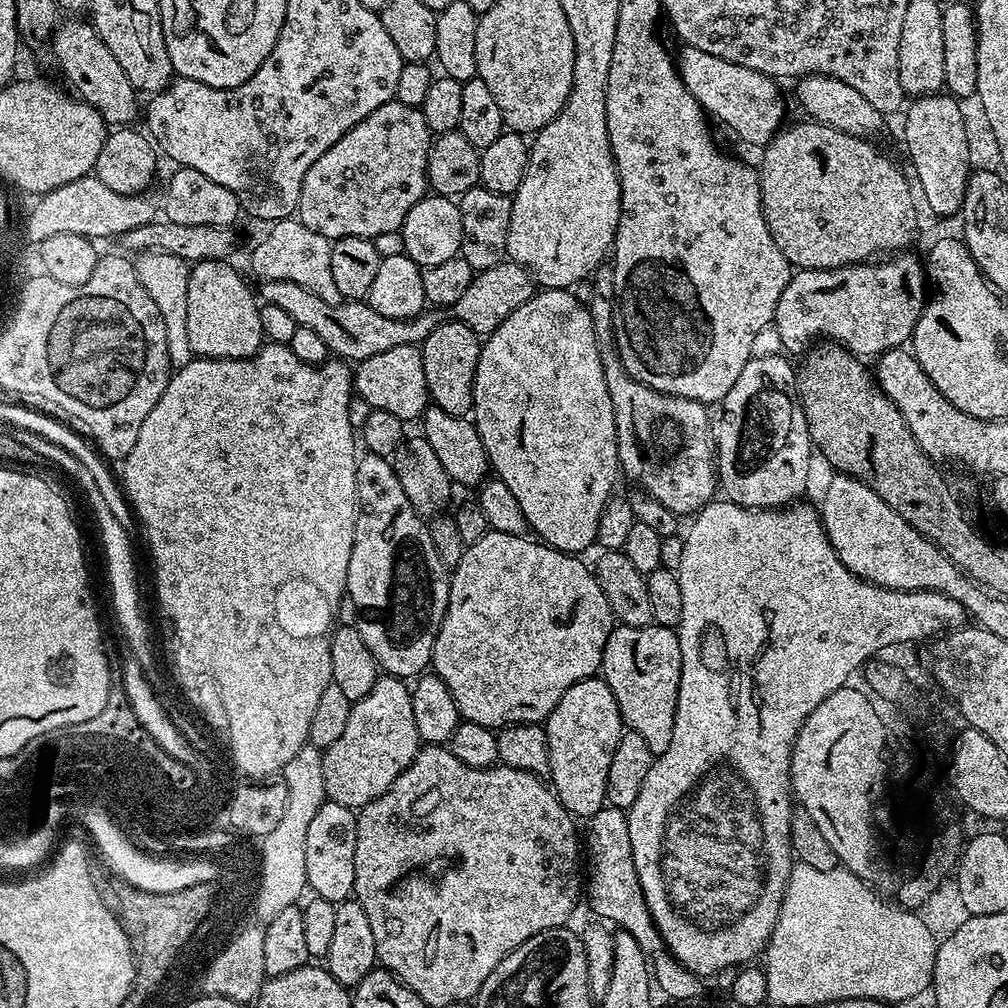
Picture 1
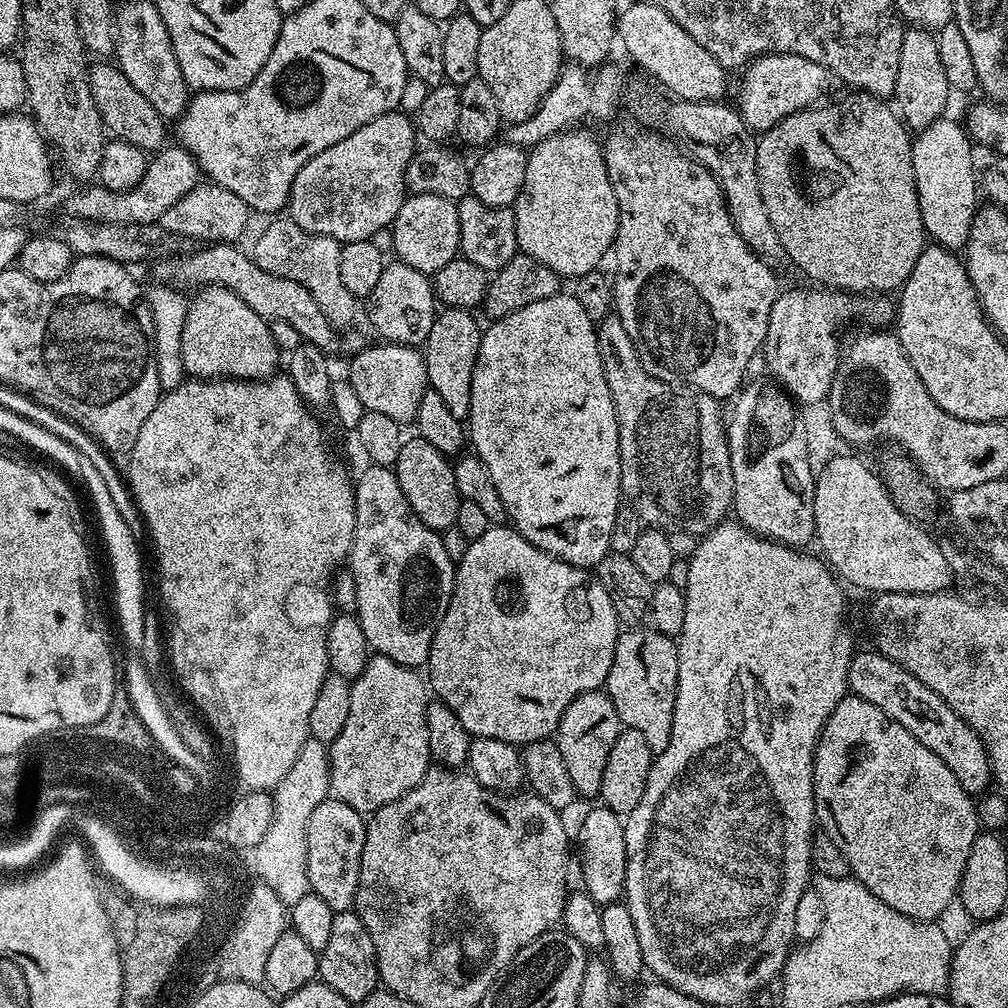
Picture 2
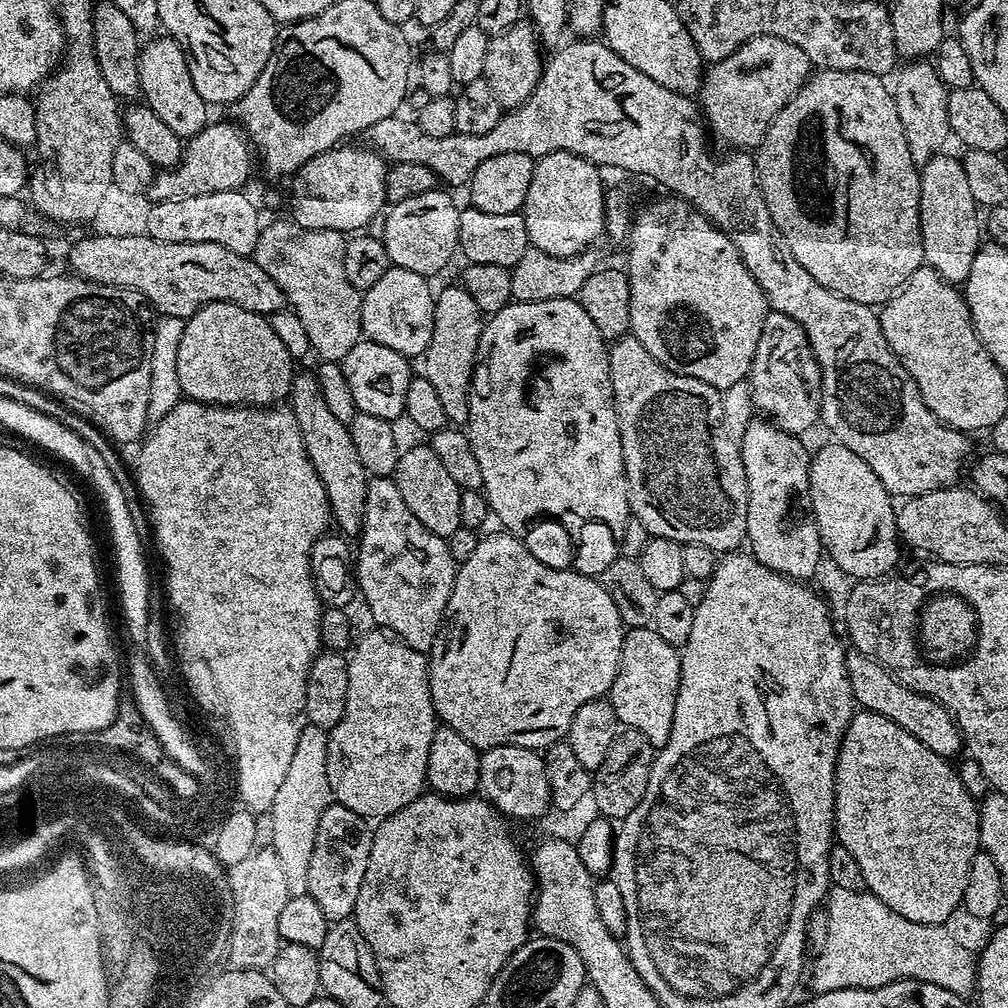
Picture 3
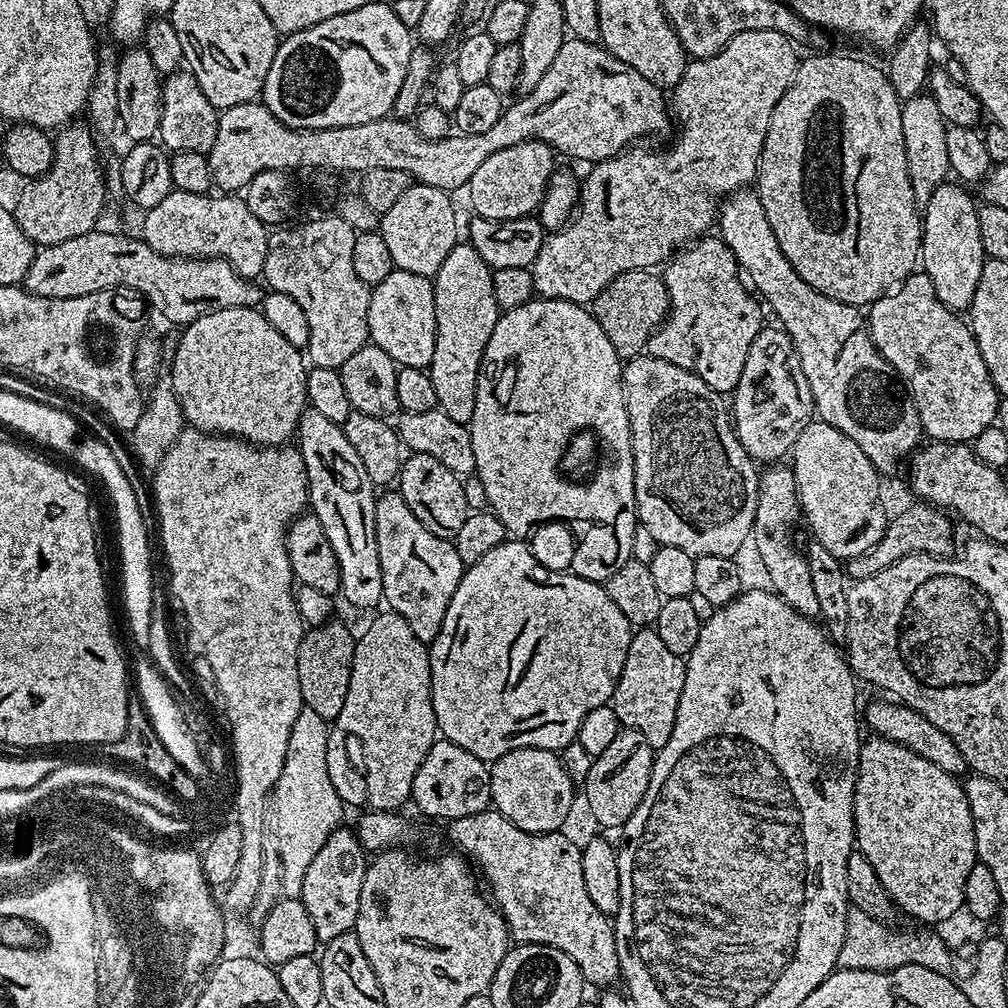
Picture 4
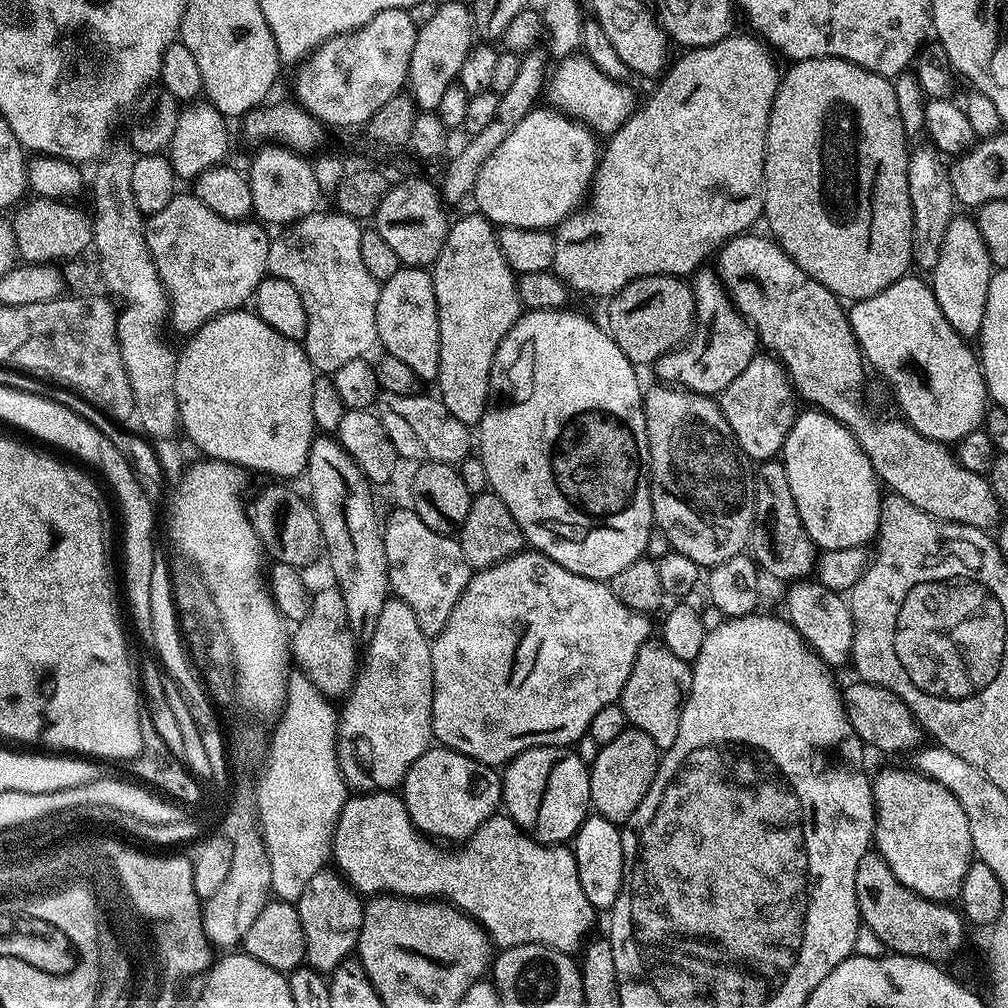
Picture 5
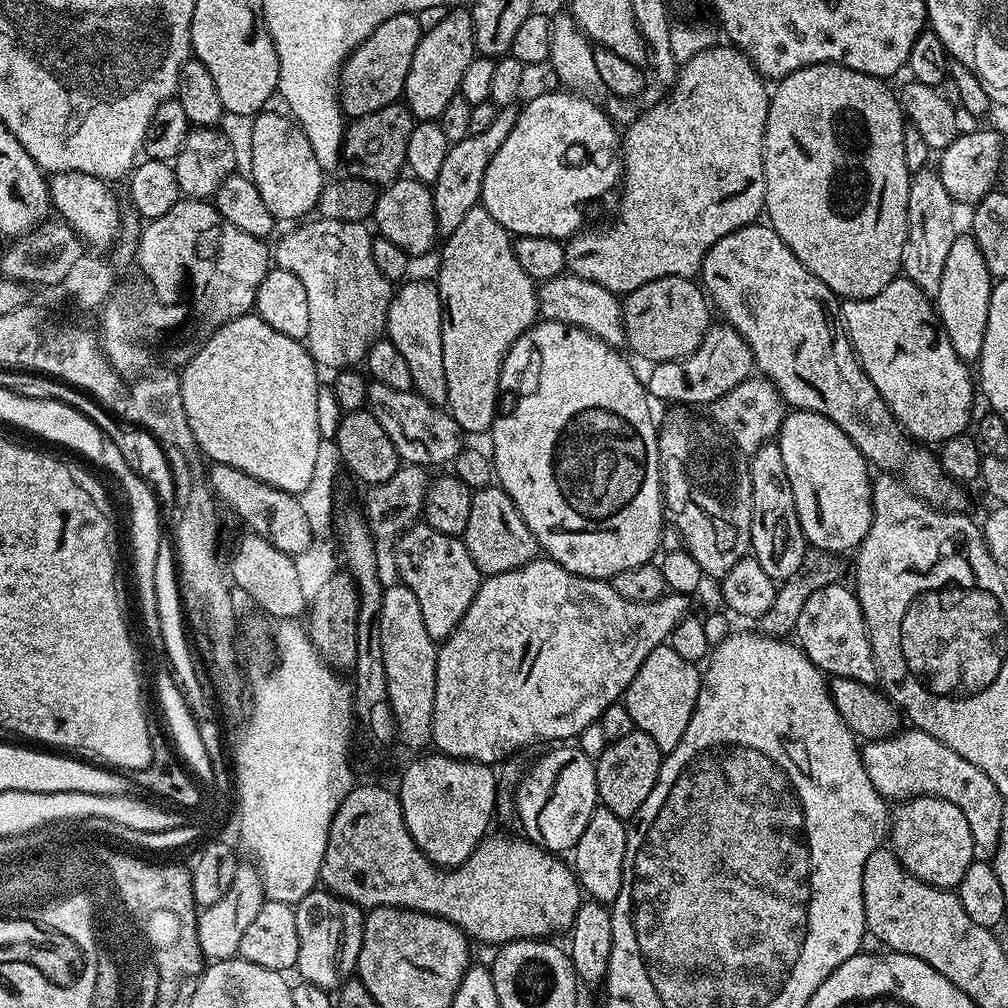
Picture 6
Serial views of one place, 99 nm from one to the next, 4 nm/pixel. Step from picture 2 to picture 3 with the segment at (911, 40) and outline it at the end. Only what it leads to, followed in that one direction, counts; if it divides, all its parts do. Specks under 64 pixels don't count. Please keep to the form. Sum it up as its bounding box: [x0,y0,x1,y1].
[892,60,951,166]

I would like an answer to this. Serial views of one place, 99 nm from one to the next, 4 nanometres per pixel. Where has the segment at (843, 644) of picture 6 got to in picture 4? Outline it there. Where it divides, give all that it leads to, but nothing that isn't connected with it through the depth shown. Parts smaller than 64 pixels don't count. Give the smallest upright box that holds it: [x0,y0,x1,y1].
[751,466,822,618]

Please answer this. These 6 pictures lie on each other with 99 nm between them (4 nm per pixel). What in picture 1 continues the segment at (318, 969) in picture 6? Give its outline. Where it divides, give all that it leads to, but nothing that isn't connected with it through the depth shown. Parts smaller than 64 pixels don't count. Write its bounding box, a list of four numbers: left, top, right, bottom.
[306,799,356,905]

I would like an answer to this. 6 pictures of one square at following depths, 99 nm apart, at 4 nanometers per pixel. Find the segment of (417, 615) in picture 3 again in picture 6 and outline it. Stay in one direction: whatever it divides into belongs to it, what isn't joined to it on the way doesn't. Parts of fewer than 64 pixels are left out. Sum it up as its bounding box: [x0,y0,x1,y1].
[394,522,482,642]

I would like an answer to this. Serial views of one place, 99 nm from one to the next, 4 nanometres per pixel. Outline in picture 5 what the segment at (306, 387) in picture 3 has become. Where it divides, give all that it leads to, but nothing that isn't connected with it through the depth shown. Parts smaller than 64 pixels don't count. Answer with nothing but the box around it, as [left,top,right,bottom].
[307,434,390,642]

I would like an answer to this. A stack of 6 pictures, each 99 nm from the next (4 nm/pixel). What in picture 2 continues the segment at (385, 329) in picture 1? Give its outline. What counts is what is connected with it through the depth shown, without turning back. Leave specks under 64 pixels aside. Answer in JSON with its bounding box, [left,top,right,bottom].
[155,242,366,354]

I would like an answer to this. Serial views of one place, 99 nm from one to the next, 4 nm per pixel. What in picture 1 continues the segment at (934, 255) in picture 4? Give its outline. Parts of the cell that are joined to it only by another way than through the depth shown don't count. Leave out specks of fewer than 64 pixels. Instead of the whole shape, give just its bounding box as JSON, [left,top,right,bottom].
[903,94,972,216]

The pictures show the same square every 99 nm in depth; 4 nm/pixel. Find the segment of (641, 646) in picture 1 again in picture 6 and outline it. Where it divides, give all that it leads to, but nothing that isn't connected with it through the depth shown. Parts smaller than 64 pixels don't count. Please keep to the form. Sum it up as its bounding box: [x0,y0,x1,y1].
[622,642,701,754]

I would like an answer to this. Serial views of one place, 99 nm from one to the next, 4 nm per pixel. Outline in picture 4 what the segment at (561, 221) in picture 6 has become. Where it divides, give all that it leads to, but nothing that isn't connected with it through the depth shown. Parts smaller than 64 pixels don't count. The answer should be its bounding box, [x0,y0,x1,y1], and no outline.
[466,140,557,220]

